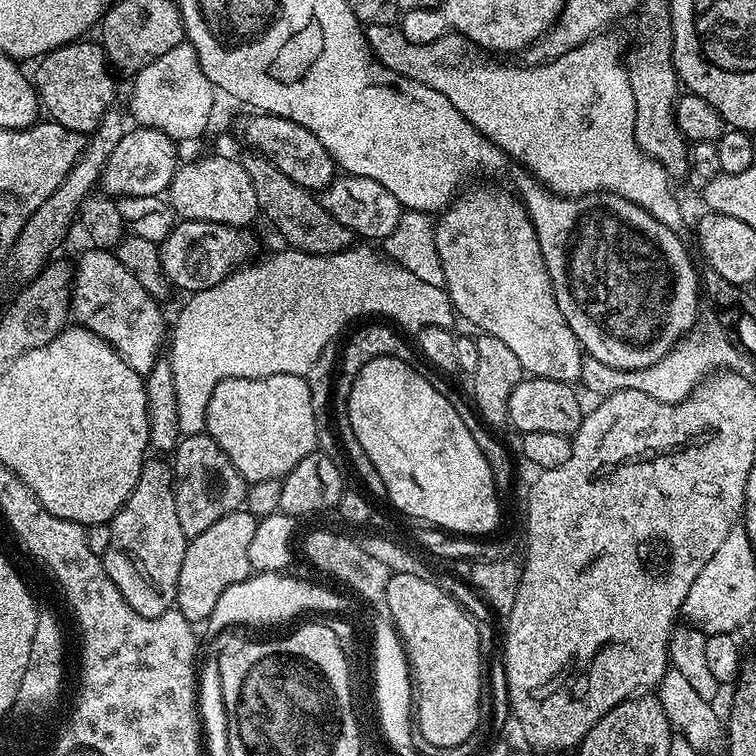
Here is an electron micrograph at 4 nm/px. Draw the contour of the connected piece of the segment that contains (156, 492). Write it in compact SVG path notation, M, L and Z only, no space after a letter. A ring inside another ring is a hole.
M145 459L142 470L138 474L138 482L126 498L126 502L116 511L116 517L110 521L112 533L110 546L106 546L106 554L102 558L106 574L118 586L122 598L130 606L130 610L142 614L142 618L158 618L158 614L169 611L175 605L178 590L178 574L182 574L182 558L186 558L186 550L190 537L182 534L182 526L178 522L178 506L174 487L174 472L160 460Z

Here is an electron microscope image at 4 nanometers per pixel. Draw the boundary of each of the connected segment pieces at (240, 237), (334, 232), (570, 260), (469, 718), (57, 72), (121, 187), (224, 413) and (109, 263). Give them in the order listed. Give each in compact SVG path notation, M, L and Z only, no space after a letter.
M180 220L158 245L160 270L169 285L173 289L181 288L184 294L210 290L210 286L218 286L218 282L253 259L256 240L250 233L243 228L231 228L218 222Z
M249 151L248 157L243 157L242 163L246 174L250 174L250 182L254 186L256 203L262 216L276 227L276 232L285 241L287 247L297 248L306 254L334 254L354 244L353 232L338 222L333 214L324 209L321 201L309 189L298 186L274 162L270 162L258 152Z
M520 175L524 176L517 178L515 191L536 231L558 310L574 330L581 349L591 359L618 370L649 368L663 360L697 327L702 312L702 280L680 241L681 233L662 226L642 206L634 206L634 202L613 192L557 196L535 176Z
M394 572L386 586L386 599L389 614L393 618L393 625L400 636L400 641L404 644L404 651L408 653L408 666L412 673L414 685L414 723L421 728L423 737L433 746L454 747L460 743L465 743L468 739L477 735L477 728L482 721L482 715L480 715L480 632L476 629L475 622L460 609L462 608L461 601L443 592L437 581L432 578L418 578L417 575Z
M73 42L64 44L60 48L48 53L35 65L36 76L34 75L34 87L37 96L40 97L40 107L57 124L66 126L66 130L91 134L102 122L102 118L113 107L112 99L116 96L116 84L112 81L113 69L108 63L103 47L99 43L84 44L85 42Z
M133 127L122 138L122 142L118 142L114 154L110 154L110 162L106 162L104 173L100 175L103 191L113 198L167 193L178 167L176 148L177 141L171 140L162 130Z
M274 374L266 378L226 378L214 386L214 394L210 394L210 406L206 406L207 435L222 446L222 450L234 462L234 466L242 474L248 484L263 480L278 480L288 475L302 458L317 451L316 423L314 422L314 406L310 402L310 386L303 376L294 374Z
M91 251L74 264L71 315L79 327L88 328L94 334L98 334L98 338L105 340L124 359L126 366L130 366L130 370L146 378L156 365L156 361L161 359L160 347L163 344L165 347L166 344L166 324L164 328L164 316L160 313L161 305L156 297L142 290L138 278L134 278L134 274L130 274L130 270L126 270L126 266L118 262L115 251Z

